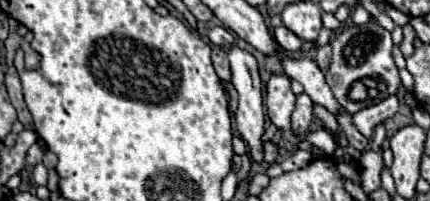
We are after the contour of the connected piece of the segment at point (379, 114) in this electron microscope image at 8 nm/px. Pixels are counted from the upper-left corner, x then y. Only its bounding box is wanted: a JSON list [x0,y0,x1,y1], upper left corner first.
[354,95,400,139]

